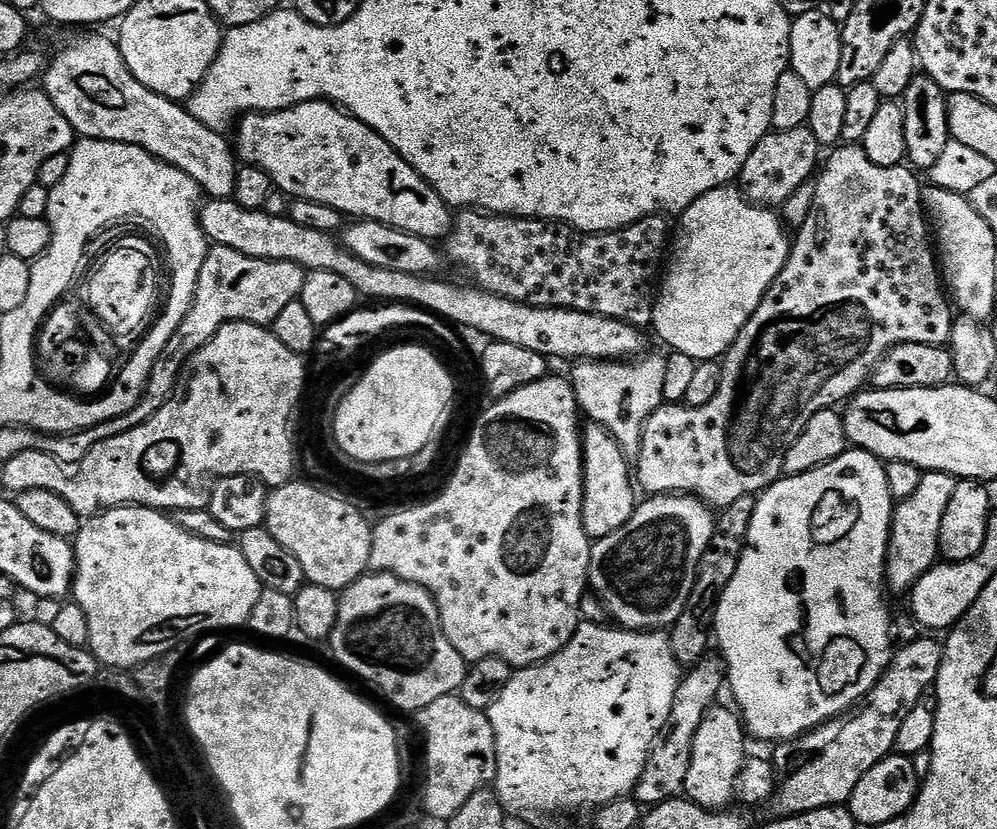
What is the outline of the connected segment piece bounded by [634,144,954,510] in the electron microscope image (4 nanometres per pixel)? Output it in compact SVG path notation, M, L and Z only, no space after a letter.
M860 144L836 146L829 152L832 153L829 154L828 161L826 161L826 156L815 177L816 189L813 204L810 206L809 216L799 225L800 233L791 241L788 260L782 266L776 281L768 287L768 293L762 298L758 310L754 310L746 326L742 326L736 341L728 347L722 357L718 394L714 394L714 398L710 398L706 406L697 408L690 408L683 402L665 402L656 408L654 414L650 414L650 418L644 423L640 439L640 453L634 457L634 480L641 489L645 488L645 493L695 496L712 510L730 506L730 502L738 502L738 498L743 496L756 496L781 479L784 471L784 452L795 442L796 436L802 434L806 422L810 422L810 418L814 418L818 410L836 408L839 400L847 401L861 391L869 381L872 368L894 346L899 344L944 346L948 344L952 333L954 308L946 295L942 273L938 267L938 256L934 251L933 241L930 239L930 224L926 219L922 199L922 183L920 184L919 178L916 177L919 175L908 166L899 168L874 166L874 162L866 158Z

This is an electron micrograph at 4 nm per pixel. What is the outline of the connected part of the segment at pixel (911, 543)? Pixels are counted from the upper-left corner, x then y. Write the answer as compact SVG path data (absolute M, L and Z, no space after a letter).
M925 471L918 482L918 490L910 498L899 501L892 514L892 529L888 539L888 567L886 569L886 588L889 593L907 593L937 563L940 556L940 531L942 514L950 506L957 477L945 472Z

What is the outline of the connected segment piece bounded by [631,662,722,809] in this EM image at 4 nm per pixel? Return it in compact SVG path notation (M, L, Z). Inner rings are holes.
M704 662L695 665L689 671L692 673L681 679L674 694L674 706L670 706L670 718L666 718L666 726L662 726L658 738L654 738L650 754L646 758L646 766L632 788L631 795L636 803L645 809L677 799L684 791L686 773L690 770L690 758L694 754L694 734L698 732L698 726L704 721L709 708L717 703L716 695L720 692L720 684L722 688L721 673L711 672L706 665Z

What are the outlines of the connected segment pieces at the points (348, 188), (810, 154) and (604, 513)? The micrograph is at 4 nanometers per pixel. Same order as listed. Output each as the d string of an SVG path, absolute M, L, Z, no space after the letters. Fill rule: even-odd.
M307 100L280 112L249 112L239 117L235 132L234 148L239 159L261 168L288 198L322 202L345 217L377 220L423 240L436 242L447 237L450 208L444 199L373 128L327 100Z
M807 126L785 132L769 131L758 142L758 146L754 146L750 158L746 158L744 169L738 177L739 187L754 204L780 206L813 177L821 159L820 152L822 156L822 145Z
M589 423L583 429L582 451L584 454L582 522L589 540L595 542L606 538L606 534L614 534L614 530L626 526L626 522L636 510L637 489L634 487L630 464L623 450L614 442L612 435L599 424Z

